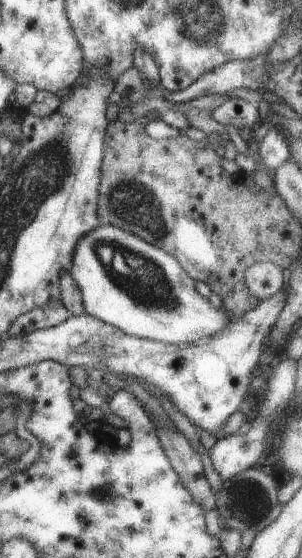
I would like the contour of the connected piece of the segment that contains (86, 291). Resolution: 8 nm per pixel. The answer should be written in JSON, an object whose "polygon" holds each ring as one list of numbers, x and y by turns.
{"polygon":[[98,225,76,243,71,254,69,273,80,288,83,309,98,320,120,328,126,334,170,344,190,344,229,325,232,320,224,308,216,309,196,291,196,281,186,269,164,249,146,242,141,236,112,225]]}

